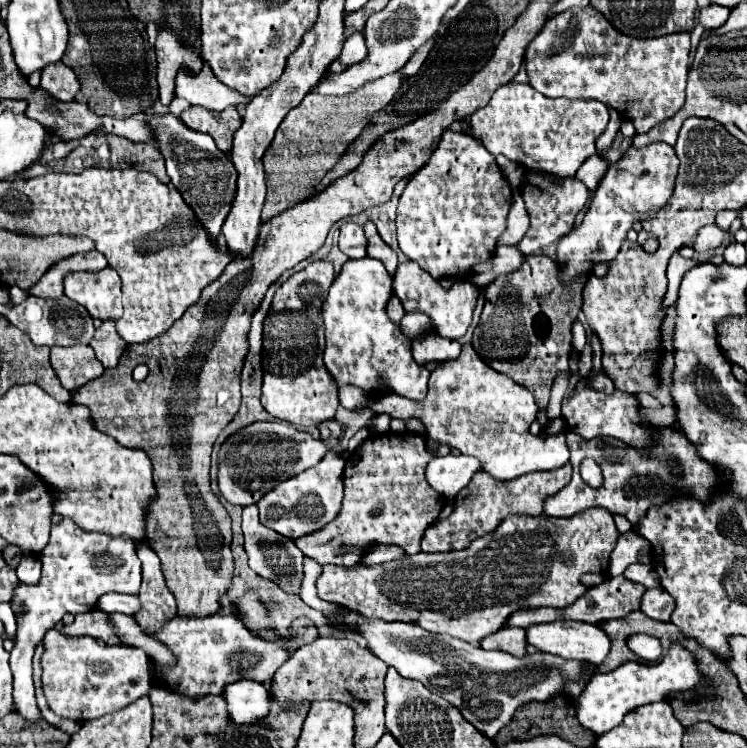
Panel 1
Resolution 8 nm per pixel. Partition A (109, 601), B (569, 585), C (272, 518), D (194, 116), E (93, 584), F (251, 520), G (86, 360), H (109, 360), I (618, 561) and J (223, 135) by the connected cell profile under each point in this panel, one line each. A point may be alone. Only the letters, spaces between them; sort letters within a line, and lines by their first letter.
A
B
C
D J
E
F
G
H
I

